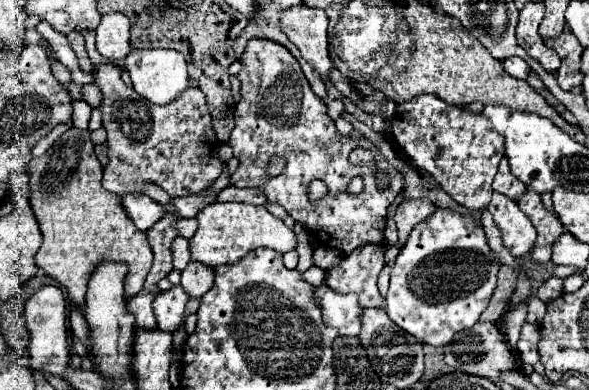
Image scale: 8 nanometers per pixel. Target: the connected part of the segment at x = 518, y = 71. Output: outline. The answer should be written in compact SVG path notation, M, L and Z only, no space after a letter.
M510 57L504 63L504 69L512 75L512 77L518 77L518 79L526 79L528 73L530 73L530 67L520 59L520 57Z

